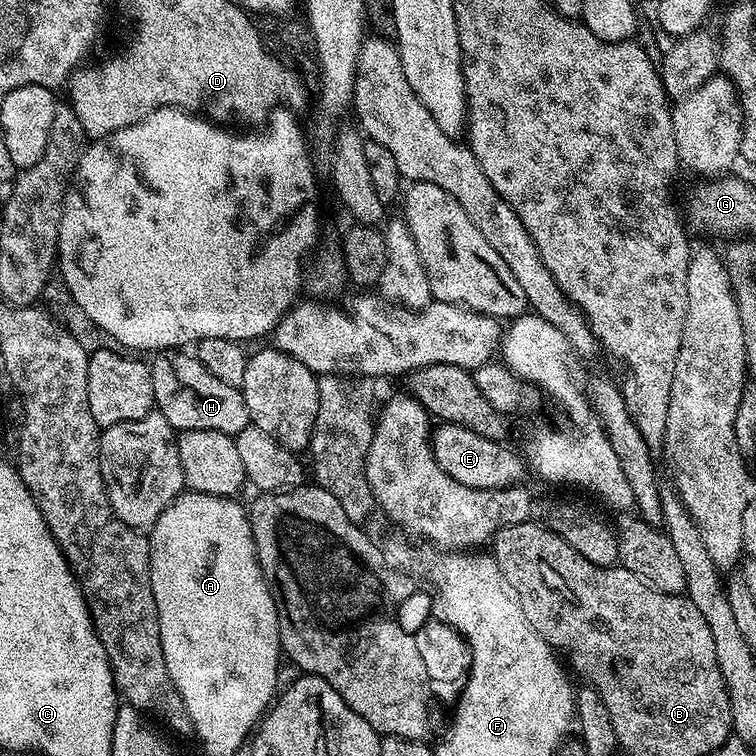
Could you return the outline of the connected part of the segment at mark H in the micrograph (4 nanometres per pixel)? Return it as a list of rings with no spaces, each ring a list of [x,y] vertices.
[[[165,350],[151,357],[150,367],[154,382],[155,411],[164,415],[173,430],[218,430],[235,437],[237,432],[249,427],[244,393],[226,382],[214,378],[202,362],[188,350]]]

